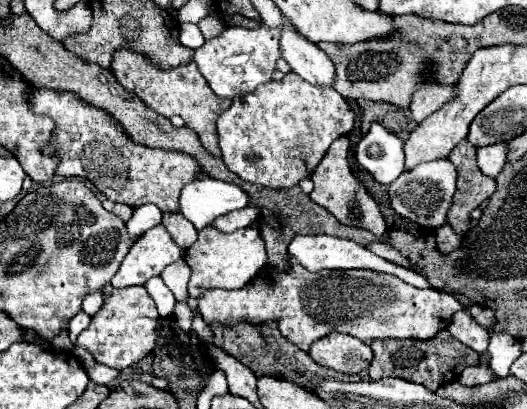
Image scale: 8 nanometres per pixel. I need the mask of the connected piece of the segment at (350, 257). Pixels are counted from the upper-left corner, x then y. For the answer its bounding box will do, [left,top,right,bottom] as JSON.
[288,234,430,288]

